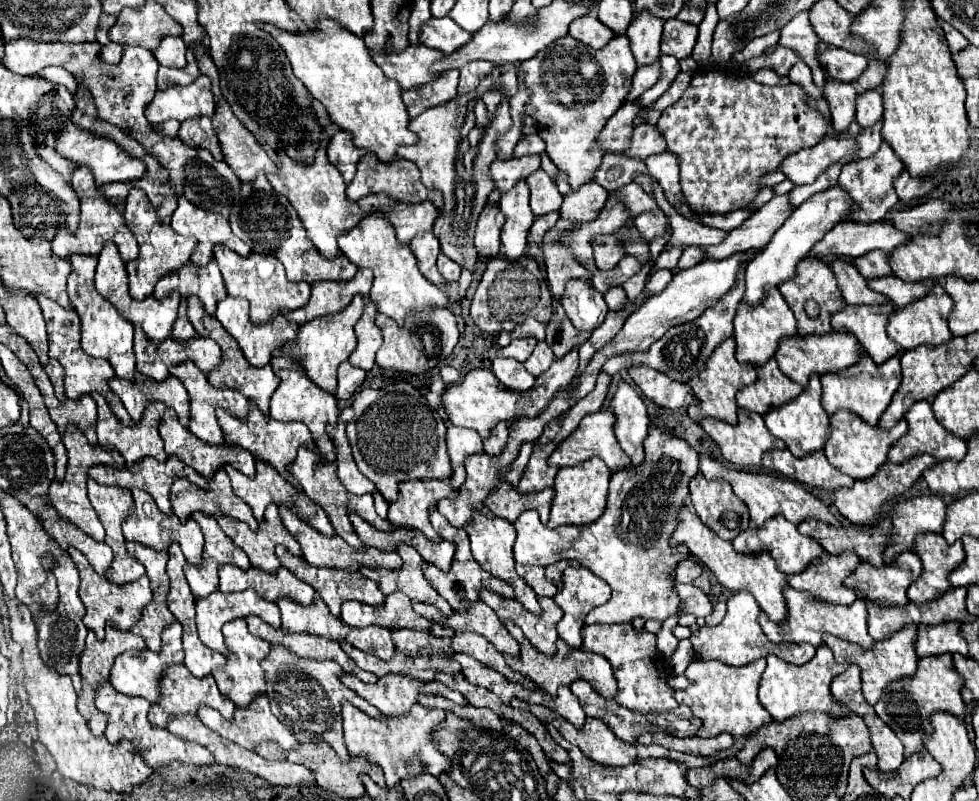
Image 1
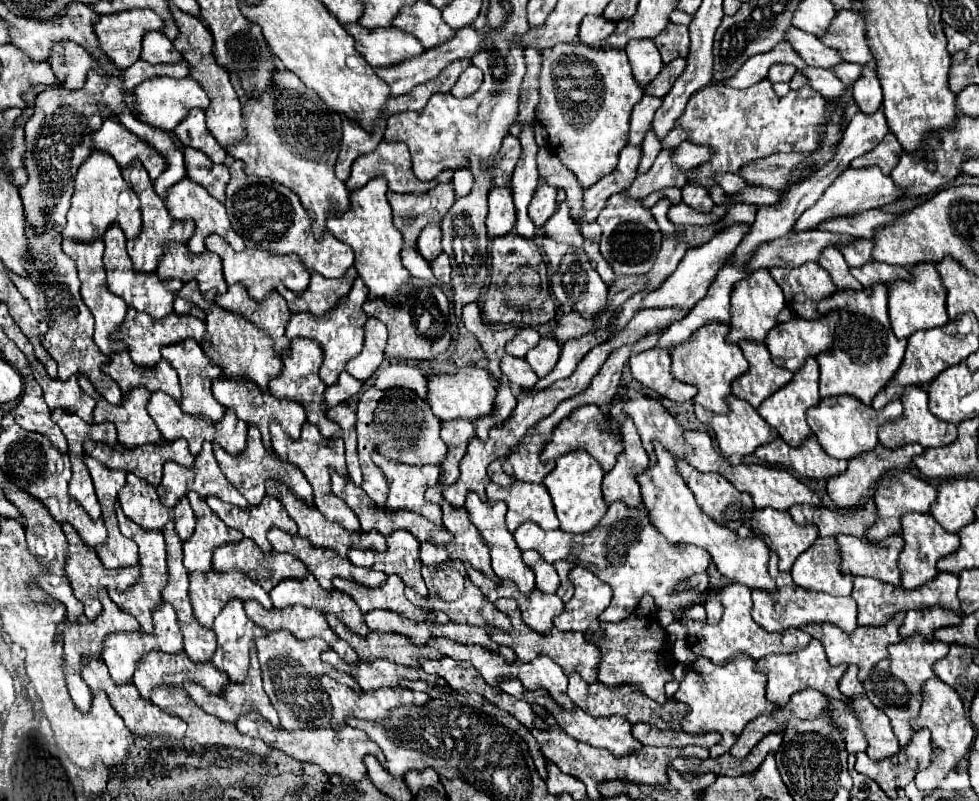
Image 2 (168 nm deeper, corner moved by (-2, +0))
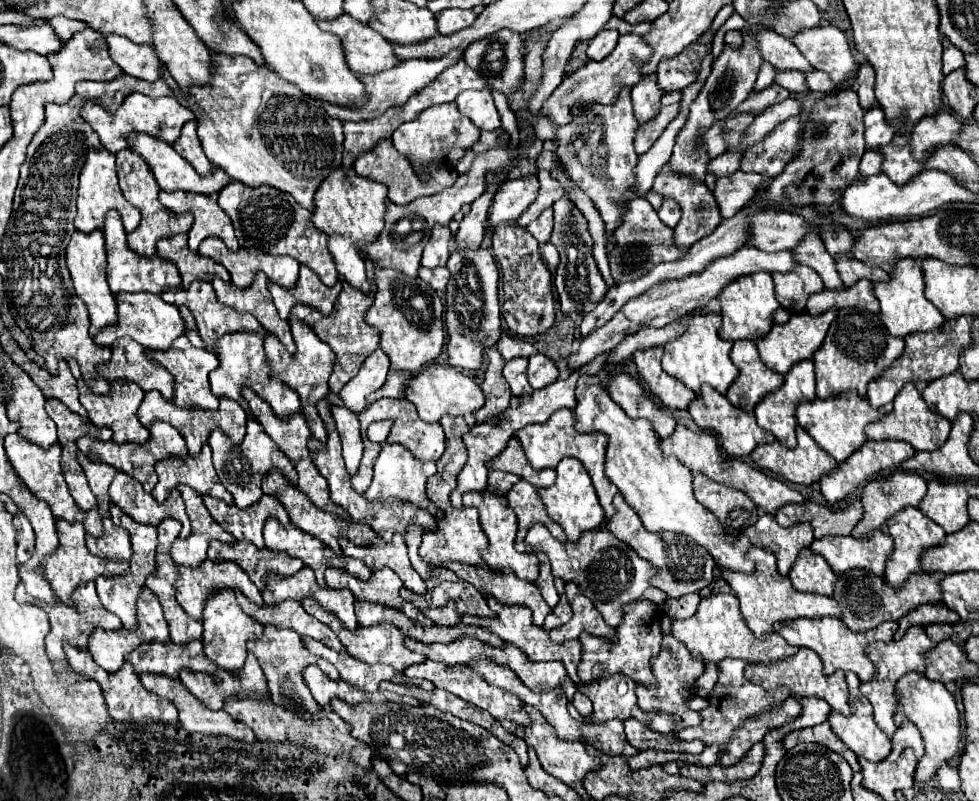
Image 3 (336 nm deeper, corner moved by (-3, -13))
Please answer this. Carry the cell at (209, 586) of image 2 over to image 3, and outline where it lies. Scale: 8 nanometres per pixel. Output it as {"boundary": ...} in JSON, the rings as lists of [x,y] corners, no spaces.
{"boundary":[[[205,559],[205,563],[201,563],[195,569],[183,567],[183,565],[179,567],[179,579],[175,581],[175,589],[177,589],[175,597],[177,597],[179,605],[185,609],[187,615],[191,615],[195,619],[201,619],[207,593],[213,591],[213,589],[221,589],[221,587],[239,587],[243,591],[243,595],[247,595],[257,605],[263,605],[261,591],[255,587],[255,583],[251,583],[249,575],[241,567],[235,567],[235,563],[211,563],[211,559]]]}

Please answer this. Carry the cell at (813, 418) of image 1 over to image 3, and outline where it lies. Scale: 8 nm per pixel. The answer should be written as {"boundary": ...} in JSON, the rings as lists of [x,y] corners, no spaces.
{"boundary":[[[805,359],[803,363],[795,363],[795,367],[787,373],[781,389],[767,393],[759,405],[755,407],[755,415],[757,415],[757,423],[761,429],[769,431],[775,435],[775,439],[779,439],[783,445],[787,447],[795,447],[797,439],[795,439],[795,427],[797,427],[797,419],[795,419],[795,409],[797,403],[801,399],[815,399],[815,371],[813,371],[813,361]]]}

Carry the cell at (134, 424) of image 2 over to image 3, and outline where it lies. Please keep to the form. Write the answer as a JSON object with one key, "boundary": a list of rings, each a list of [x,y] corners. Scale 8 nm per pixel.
{"boundary":[[[67,359],[73,377],[77,379],[77,389],[79,389],[79,401],[87,409],[89,419],[97,427],[109,427],[113,431],[113,441],[115,443],[145,443],[149,439],[149,431],[139,423],[137,419],[137,407],[143,401],[143,389],[137,383],[127,383],[127,381],[111,381],[111,391],[107,395],[95,395],[85,387],[85,381],[81,377],[79,365],[75,359]]]}

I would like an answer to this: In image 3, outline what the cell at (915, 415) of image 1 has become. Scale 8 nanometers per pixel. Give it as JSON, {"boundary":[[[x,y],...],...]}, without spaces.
{"boundary":[[[907,383],[899,395],[895,397],[895,407],[889,415],[885,415],[883,419],[869,423],[867,425],[867,437],[869,439],[897,439],[897,441],[907,441],[913,445],[913,449],[917,451],[933,451],[937,447],[941,447],[947,441],[947,435],[951,431],[951,421],[933,413],[927,403],[923,401],[921,393],[917,391],[917,387],[913,383]]]}

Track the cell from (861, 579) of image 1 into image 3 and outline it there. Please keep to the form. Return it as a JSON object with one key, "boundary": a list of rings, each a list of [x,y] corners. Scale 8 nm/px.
{"boundary":[[[875,531],[871,539],[855,539],[851,535],[847,537],[823,537],[815,539],[809,545],[811,551],[823,555],[835,573],[845,573],[849,569],[869,569],[875,575],[883,577],[885,561],[891,555],[893,539],[883,533]]]}

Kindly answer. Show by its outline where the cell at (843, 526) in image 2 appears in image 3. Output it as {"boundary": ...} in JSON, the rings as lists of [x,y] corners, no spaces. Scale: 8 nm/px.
{"boundary":[[[851,499],[839,511],[833,511],[825,505],[817,505],[813,501],[805,501],[801,505],[783,505],[781,511],[775,513],[775,521],[783,527],[809,521],[815,539],[821,539],[825,535],[851,535],[861,515],[863,515],[863,507],[859,499]]]}

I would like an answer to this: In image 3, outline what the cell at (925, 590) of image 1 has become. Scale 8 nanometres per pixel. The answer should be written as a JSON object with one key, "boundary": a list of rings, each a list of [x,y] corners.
{"boundary":[[[907,507],[907,511],[899,511],[899,515],[895,515],[895,519],[887,519],[887,533],[893,537],[893,553],[891,553],[891,559],[887,559],[885,579],[893,587],[903,585],[905,579],[911,573],[919,573],[921,571],[919,559],[921,559],[921,553],[925,549],[935,547],[935,545],[939,545],[939,543],[945,541],[943,527],[939,527],[937,523],[933,523],[927,515],[923,515],[915,507]]]}

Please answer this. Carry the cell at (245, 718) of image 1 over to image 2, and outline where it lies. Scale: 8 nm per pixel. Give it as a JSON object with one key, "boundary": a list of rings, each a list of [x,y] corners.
{"boundary":[[[252,644],[252,652],[250,652],[250,670],[248,670],[248,678],[246,678],[244,684],[234,684],[234,682],[230,682],[228,688],[224,690],[224,694],[222,694],[220,698],[218,698],[218,696],[212,696],[212,694],[206,694],[206,690],[202,690],[202,686],[194,686],[192,682],[186,682],[184,688],[186,688],[188,696],[190,696],[190,698],[192,698],[192,700],[202,708],[202,710],[206,710],[208,714],[214,714],[214,716],[220,718],[222,722],[236,724],[238,718],[240,718],[242,714],[258,712],[258,714],[262,714],[262,716],[264,716],[264,718],[266,718],[274,728],[282,728],[280,718],[278,718],[276,710],[272,708],[272,704],[270,704],[270,700],[268,700],[264,688],[262,688],[260,666],[258,666],[258,658],[256,658],[256,648],[254,648],[254,644]]]}

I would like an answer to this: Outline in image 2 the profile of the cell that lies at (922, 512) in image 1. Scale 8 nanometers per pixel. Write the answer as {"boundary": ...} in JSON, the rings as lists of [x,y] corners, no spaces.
{"boundary":[[[892,472],[892,474],[886,474],[882,476],[880,480],[880,486],[874,494],[874,502],[876,502],[876,508],[878,508],[878,518],[874,522],[874,526],[868,530],[866,538],[870,542],[882,542],[886,540],[888,536],[896,536],[896,534],[902,534],[902,516],[908,514],[908,512],[918,512],[918,514],[928,514],[930,512],[930,506],[936,502],[936,488],[928,482],[924,482],[922,478],[918,476],[912,476],[908,472]]]}

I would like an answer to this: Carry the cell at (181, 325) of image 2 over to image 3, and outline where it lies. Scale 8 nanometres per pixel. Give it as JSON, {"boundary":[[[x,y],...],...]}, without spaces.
{"boundary":[[[143,291],[131,295],[123,293],[115,297],[115,303],[119,311],[119,323],[115,323],[115,327],[105,327],[103,331],[99,331],[99,335],[93,339],[97,345],[111,345],[115,339],[129,335],[147,349],[167,349],[179,335],[185,333],[185,325],[177,305],[165,303],[163,299],[159,299],[159,295],[151,295]]]}

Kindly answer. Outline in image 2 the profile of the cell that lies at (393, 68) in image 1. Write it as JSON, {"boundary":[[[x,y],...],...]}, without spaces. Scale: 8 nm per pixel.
{"boundary":[[[354,24],[346,26],[346,30],[354,36],[358,52],[374,68],[396,66],[426,52],[414,36],[404,34],[394,26],[386,30],[364,30],[360,24]]]}

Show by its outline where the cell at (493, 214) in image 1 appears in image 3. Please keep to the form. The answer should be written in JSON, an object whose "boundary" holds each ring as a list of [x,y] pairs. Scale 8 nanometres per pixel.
{"boundary":[[[537,173],[531,179],[507,179],[503,185],[499,185],[499,191],[495,193],[491,211],[489,211],[489,223],[495,227],[501,221],[517,221],[521,213],[535,201],[539,191],[539,179]]]}

